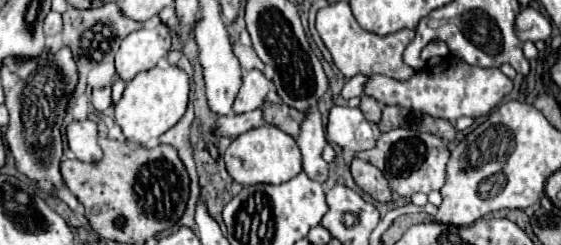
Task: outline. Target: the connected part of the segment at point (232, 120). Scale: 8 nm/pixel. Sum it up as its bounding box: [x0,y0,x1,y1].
[217,108,265,136]

